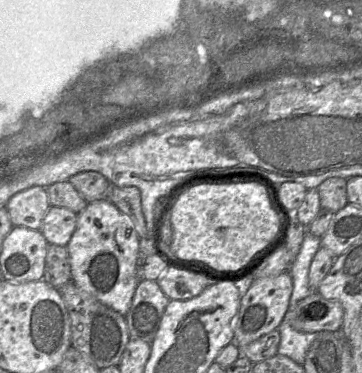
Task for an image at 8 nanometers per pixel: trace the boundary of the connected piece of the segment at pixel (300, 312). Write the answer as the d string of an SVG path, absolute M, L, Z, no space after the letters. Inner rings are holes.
M318 292L298 302L290 313L290 325L297 331L336 332L343 324L344 310L339 301L328 300Z

